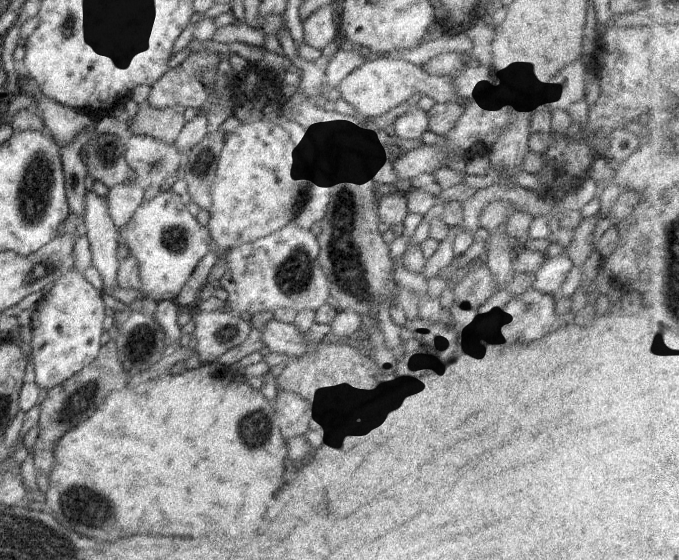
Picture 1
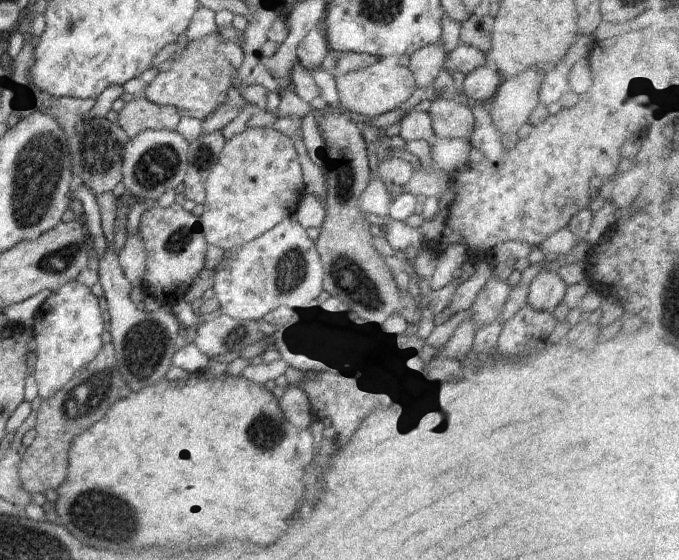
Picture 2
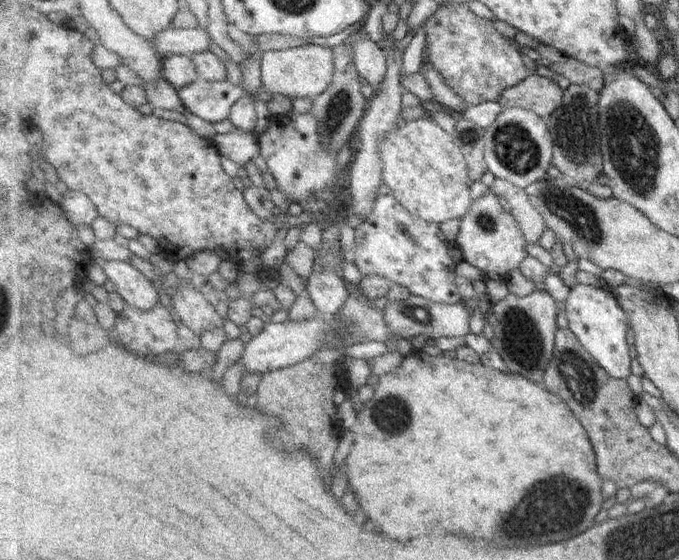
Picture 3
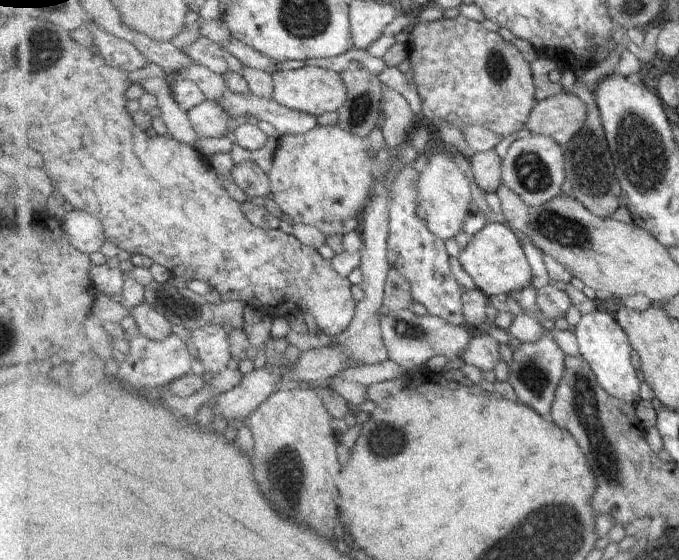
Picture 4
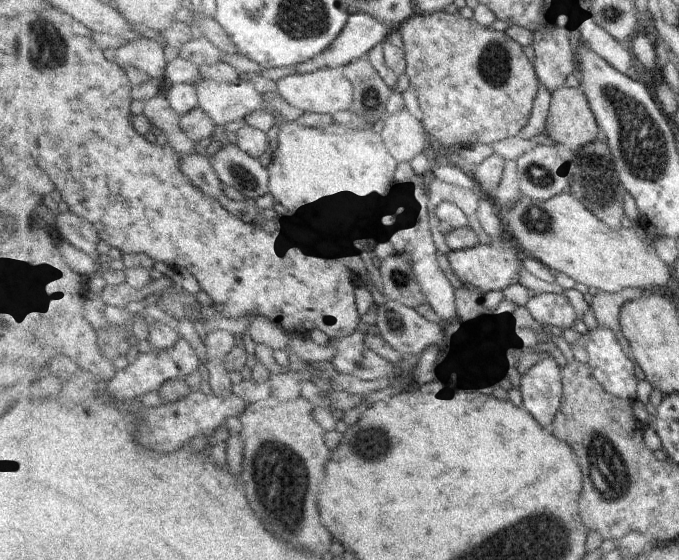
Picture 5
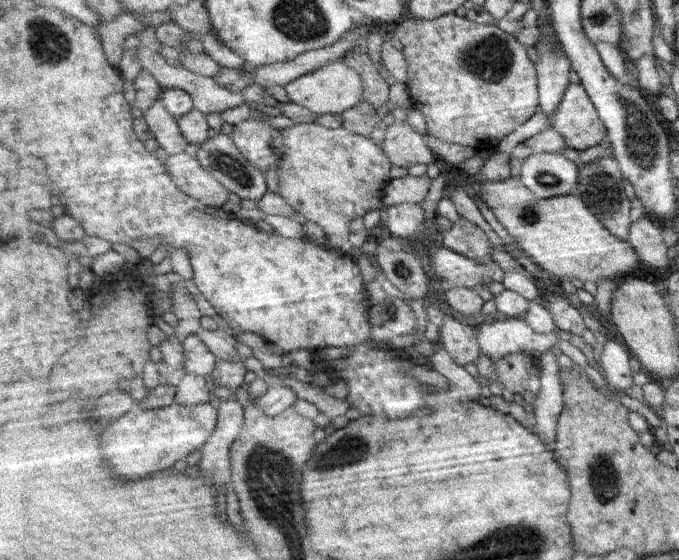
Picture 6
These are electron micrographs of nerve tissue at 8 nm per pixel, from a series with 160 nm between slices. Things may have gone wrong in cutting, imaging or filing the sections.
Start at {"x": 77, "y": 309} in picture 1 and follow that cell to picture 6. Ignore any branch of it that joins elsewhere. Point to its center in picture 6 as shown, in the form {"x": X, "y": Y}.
{"x": 615, "y": 363}

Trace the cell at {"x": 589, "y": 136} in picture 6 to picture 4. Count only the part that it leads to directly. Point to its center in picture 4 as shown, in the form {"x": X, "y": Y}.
{"x": 559, "y": 118}

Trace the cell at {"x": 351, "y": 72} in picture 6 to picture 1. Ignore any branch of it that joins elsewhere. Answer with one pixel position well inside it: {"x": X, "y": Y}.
{"x": 377, "y": 86}

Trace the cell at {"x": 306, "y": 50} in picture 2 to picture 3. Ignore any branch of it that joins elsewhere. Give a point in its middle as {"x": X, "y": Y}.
{"x": 371, "y": 61}

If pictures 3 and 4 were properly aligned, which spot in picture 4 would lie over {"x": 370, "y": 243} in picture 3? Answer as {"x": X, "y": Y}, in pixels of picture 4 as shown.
{"x": 379, "y": 263}

